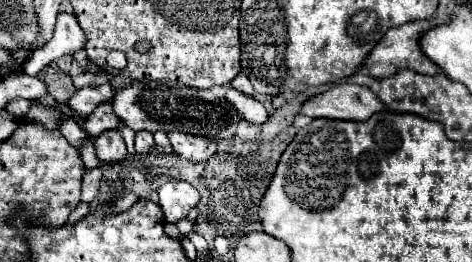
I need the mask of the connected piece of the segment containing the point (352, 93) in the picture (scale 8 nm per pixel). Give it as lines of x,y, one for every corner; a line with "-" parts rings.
354,83
332,85
328,91
306,99
300,107
300,115
354,121
366,121
376,111
384,111
382,103
378,103
378,95

